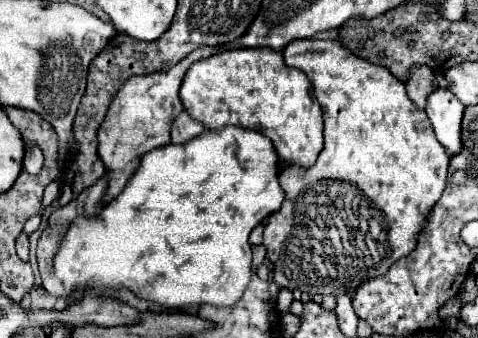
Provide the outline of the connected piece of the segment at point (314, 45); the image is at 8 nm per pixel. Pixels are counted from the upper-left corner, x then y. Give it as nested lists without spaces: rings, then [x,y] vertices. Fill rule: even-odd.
[[[294,39],[294,41],[290,41],[290,43],[286,45],[286,49],[282,51],[282,57],[284,57],[284,63],[286,63],[288,67],[296,67],[296,69],[304,71],[306,77],[310,79],[310,83],[314,85],[314,95],[316,95],[316,99],[318,99],[322,111],[324,111],[324,149],[320,151],[318,161],[316,161],[312,167],[304,169],[304,167],[298,167],[298,165],[288,165],[288,167],[282,169],[280,175],[278,175],[278,181],[280,181],[284,193],[286,193],[286,199],[284,199],[280,211],[274,211],[274,213],[266,219],[266,227],[264,227],[264,247],[266,247],[266,251],[268,251],[268,259],[270,259],[272,265],[274,265],[274,275],[272,275],[272,279],[274,279],[280,287],[286,287],[286,289],[290,289],[290,291],[300,289],[300,291],[304,291],[304,293],[310,293],[310,295],[316,295],[316,293],[320,293],[320,295],[354,293],[356,287],[358,287],[360,283],[364,283],[364,281],[370,279],[370,277],[384,275],[392,263],[396,263],[398,259],[406,257],[406,255],[416,247],[416,235],[418,235],[418,231],[424,227],[424,221],[426,221],[426,217],[428,217],[430,207],[442,197],[442,191],[444,191],[444,187],[446,187],[446,175],[448,175],[448,161],[450,161],[450,155],[444,151],[444,147],[440,147],[440,141],[436,139],[436,135],[434,135],[434,131],[432,131],[432,123],[430,123],[426,111],[420,109],[420,107],[416,107],[416,105],[408,99],[408,95],[406,95],[406,91],[404,91],[404,83],[400,83],[386,67],[372,65],[372,63],[360,59],[358,55],[352,55],[352,51],[344,51],[344,45],[342,45],[338,39]],[[326,179],[350,181],[350,183],[354,183],[354,185],[362,191],[362,195],[358,195],[358,193],[356,193],[356,195],[340,193],[340,195],[342,195],[342,201],[346,199],[344,203],[350,203],[350,205],[354,203],[354,215],[350,215],[348,211],[344,211],[344,207],[342,207],[336,199],[332,201],[334,195],[328,195],[324,187],[322,187],[320,191],[314,189],[314,195],[308,193],[310,187],[316,187],[316,183],[320,185],[320,181],[326,181]]]

